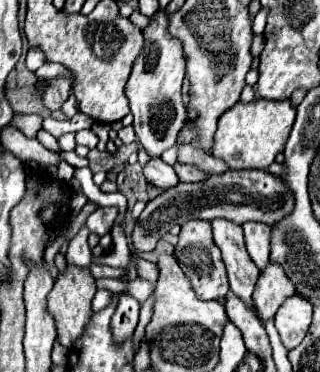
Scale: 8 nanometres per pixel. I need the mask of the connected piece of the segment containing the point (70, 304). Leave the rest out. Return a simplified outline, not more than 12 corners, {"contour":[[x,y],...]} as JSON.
{"contour":[[70,267],[58,275],[48,311],[58,343],[76,343],[92,317],[94,277]]}

